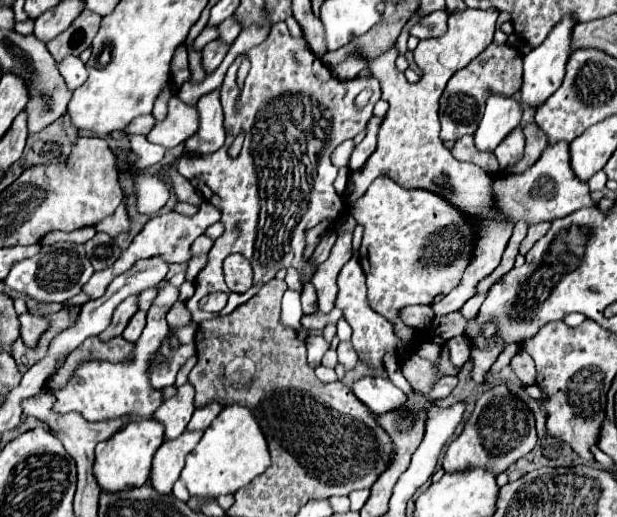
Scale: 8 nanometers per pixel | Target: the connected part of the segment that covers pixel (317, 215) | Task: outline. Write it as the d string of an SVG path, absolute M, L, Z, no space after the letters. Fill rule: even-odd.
M276 23L264 43L238 55L226 75L220 87L224 129L234 137L244 133L242 153L238 159L230 159L228 143L208 155L208 159L188 159L182 155L176 163L178 173L184 175L208 203L222 209L222 223L226 227L224 235L218 237L210 249L208 265L196 279L194 297L186 301L194 323L210 319L210 313L204 313L198 301L214 291L228 295L228 305L218 313L226 315L256 295L282 267L303 269L303 284L313 277L312 265L304 259L306 231L326 219L338 223L346 213L346 203L334 189L338 169L332 165L330 155L342 141L354 139L366 127L372 117L372 107L380 99L380 81L376 77L336 79L332 71L306 49L300 37L288 33L286 23ZM242 57L250 59L250 71L244 85L238 85L236 71L240 69ZM366 87L374 89L374 93L368 105L358 109L354 99ZM258 227L262 239L256 239ZM232 253L244 255L254 267L254 285L242 295L232 293L224 283L222 261Z

